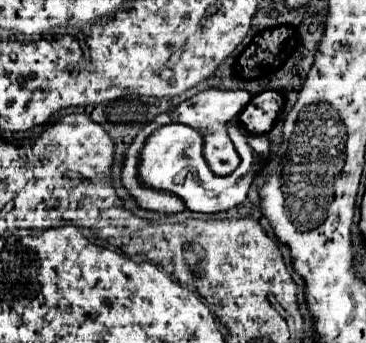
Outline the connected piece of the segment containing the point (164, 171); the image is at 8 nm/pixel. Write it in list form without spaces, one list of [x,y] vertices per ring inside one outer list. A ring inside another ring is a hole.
[[[171,123],[159,127],[151,133],[139,155],[137,179],[141,185],[157,191],[167,191],[177,195],[189,211],[197,213],[217,213],[237,207],[251,187],[255,177],[255,165],[261,165],[269,157],[269,139],[267,135],[249,135],[241,129],[239,123],[229,123],[229,137],[235,143],[235,149],[241,157],[241,165],[227,177],[217,177],[211,173],[209,165],[203,159],[203,139],[193,127],[185,127],[181,123]]]

